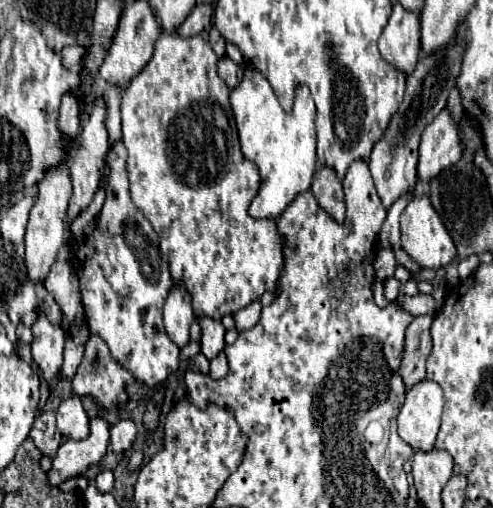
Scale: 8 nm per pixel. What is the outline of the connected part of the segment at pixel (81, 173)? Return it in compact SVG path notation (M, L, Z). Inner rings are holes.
M95 95L95 103L89 115L89 121L83 123L83 131L79 135L79 147L71 151L71 179L73 179L73 195L69 201L67 209L67 221L65 225L71 223L75 215L79 215L91 201L97 189L103 185L103 169L105 169L105 157L109 153L109 135L105 129L105 117L107 117L107 103L103 95Z

